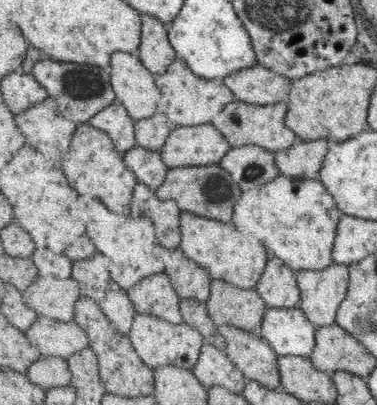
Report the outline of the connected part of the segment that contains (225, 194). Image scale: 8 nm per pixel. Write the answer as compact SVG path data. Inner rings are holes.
M186 166L168 169L164 183L155 190L160 199L174 200L182 212L189 212L200 217L232 222L232 213L236 201L240 201L241 189L233 183L228 172L222 166Z

